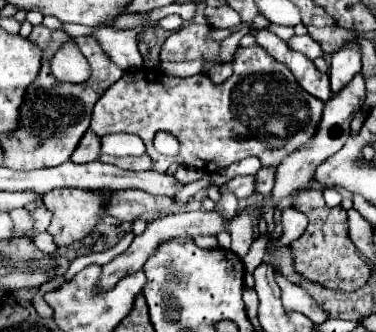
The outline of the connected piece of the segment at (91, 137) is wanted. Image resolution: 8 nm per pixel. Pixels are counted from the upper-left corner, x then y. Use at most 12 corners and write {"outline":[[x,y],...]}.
{"outline":[[88,129],[70,159],[90,163],[100,157],[100,137]]}

